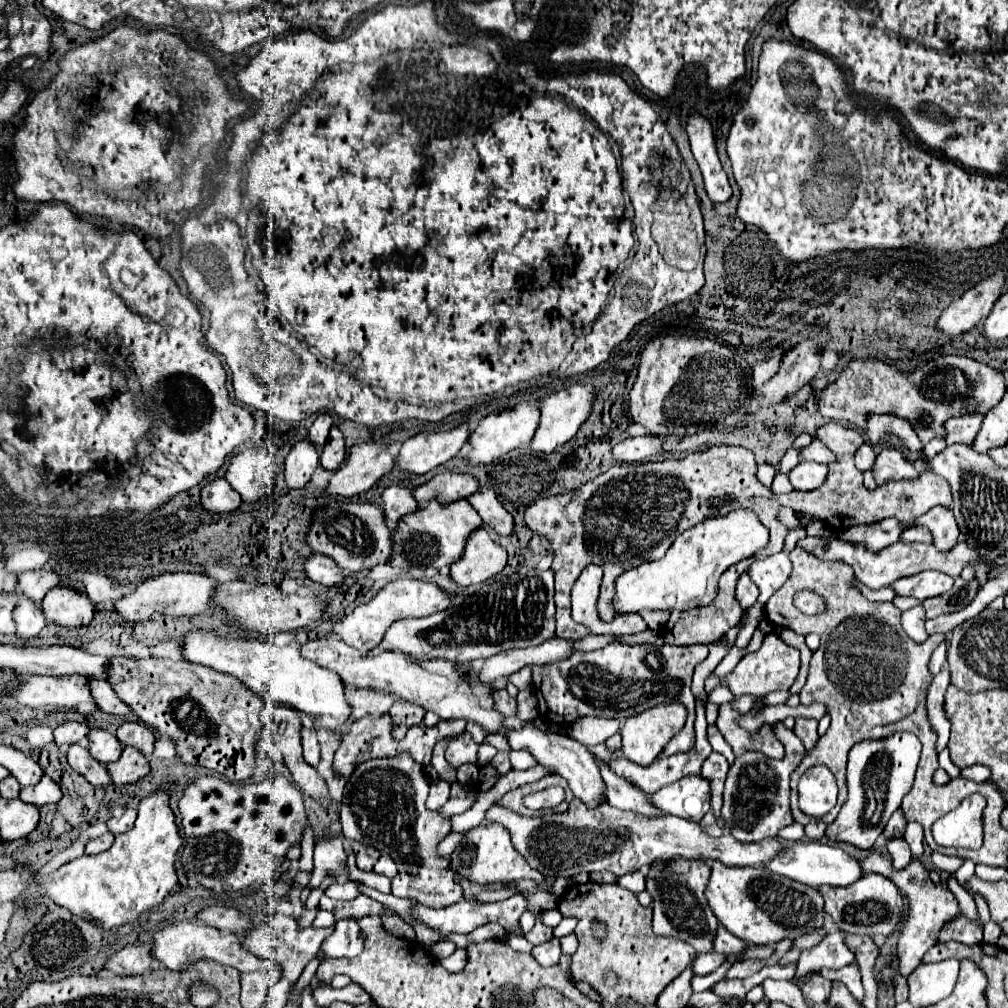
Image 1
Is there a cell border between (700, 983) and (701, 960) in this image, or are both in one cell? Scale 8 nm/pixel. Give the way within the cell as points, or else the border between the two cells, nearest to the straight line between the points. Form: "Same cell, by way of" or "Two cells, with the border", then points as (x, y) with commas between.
Two cells, with the border (695, 975), (709, 975), (710, 972), (714, 973), (716, 971), (716, 968), (719, 968), (720, 964), (724, 963), (724, 960), (726, 960), (727, 955)

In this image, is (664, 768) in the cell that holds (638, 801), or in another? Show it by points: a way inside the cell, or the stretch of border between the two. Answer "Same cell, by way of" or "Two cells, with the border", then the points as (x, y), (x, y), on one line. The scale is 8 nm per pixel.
Two cells, with the border (609, 763), (616, 774), (630, 779), (630, 782), (639, 785), (644, 792), (651, 795)

